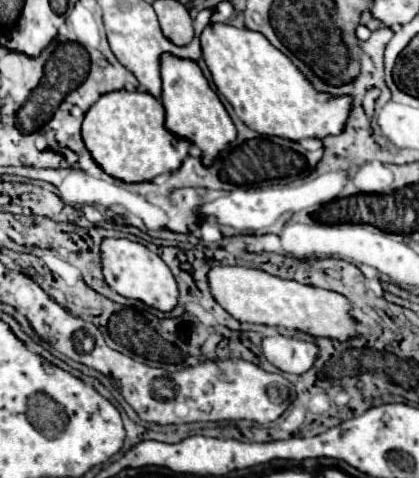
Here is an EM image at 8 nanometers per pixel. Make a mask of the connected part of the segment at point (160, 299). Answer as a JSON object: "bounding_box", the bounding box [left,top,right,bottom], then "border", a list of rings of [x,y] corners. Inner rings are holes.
{"bounding_box":[102,238,178,312],"border":[[[106,238],[102,242],[102,272],[112,290],[116,290],[124,298],[134,298],[144,302],[150,308],[170,312],[178,304],[178,286],[170,272],[170,268],[164,264],[164,260],[150,252],[140,242],[130,242],[124,238]]]}

